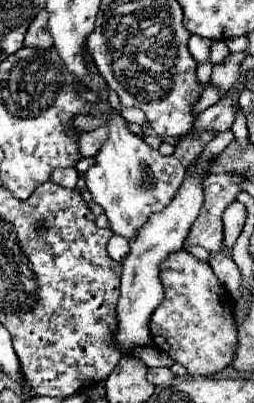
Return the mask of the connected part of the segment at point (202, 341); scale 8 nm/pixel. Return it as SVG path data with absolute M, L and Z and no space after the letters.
M186 250L172 252L160 264L160 282L164 286L164 300L152 314L154 346L166 352L174 362L188 368L190 374L214 374L230 366L238 330L232 320L232 298L220 286L208 262L194 258Z

